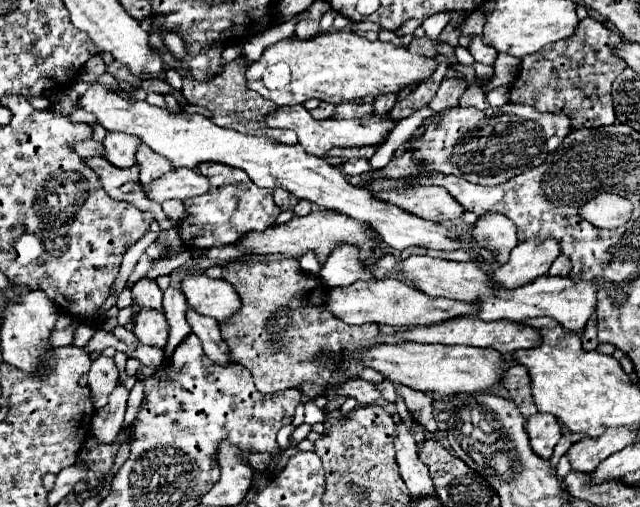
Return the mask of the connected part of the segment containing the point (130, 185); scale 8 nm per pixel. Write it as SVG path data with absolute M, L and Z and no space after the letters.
M90 156L90 158L84 158L84 162L86 162L86 166L90 166L98 174L98 178L102 178L102 188L108 192L108 196L112 196L114 200L126 200L140 210L152 212L162 230L168 230L168 228L176 226L164 214L160 204L156 204L156 202L152 202L144 196L144 192L140 188L140 182L138 182L138 166L120 170L120 168L114 168L102 156Z

